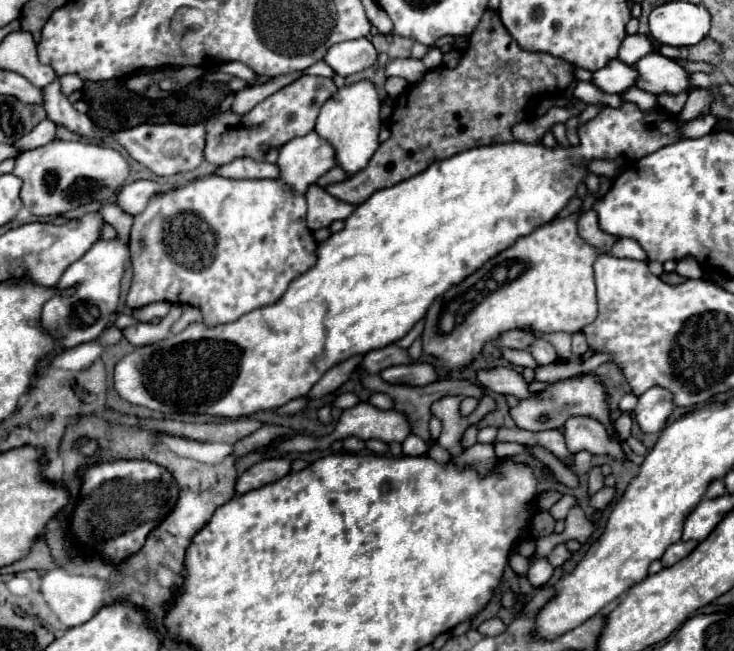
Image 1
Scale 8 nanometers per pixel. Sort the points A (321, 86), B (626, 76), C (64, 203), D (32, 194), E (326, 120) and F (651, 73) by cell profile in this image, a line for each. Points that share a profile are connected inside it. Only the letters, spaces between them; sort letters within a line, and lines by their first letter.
A
B
C D
E
F

